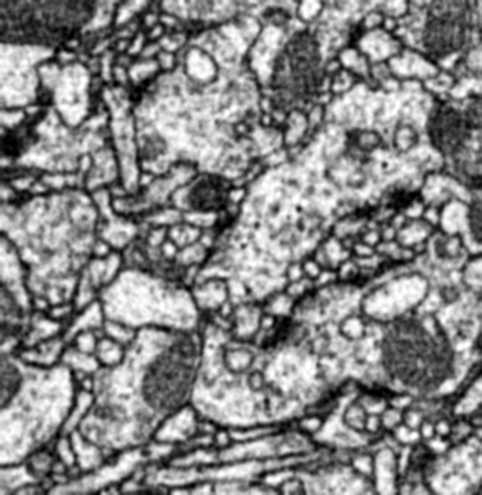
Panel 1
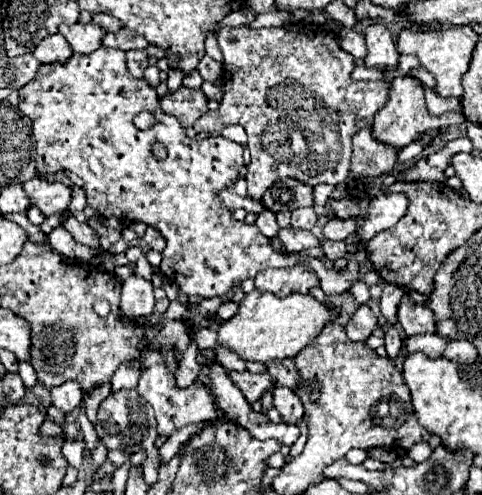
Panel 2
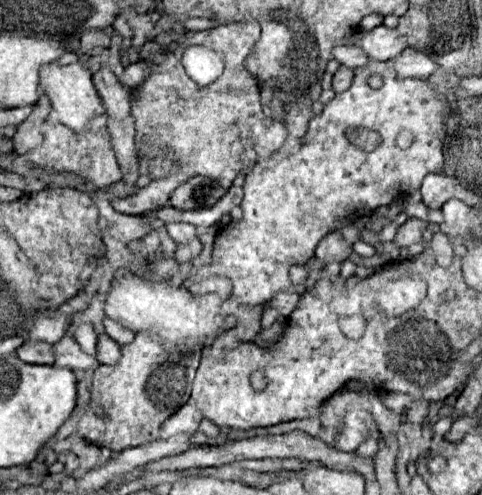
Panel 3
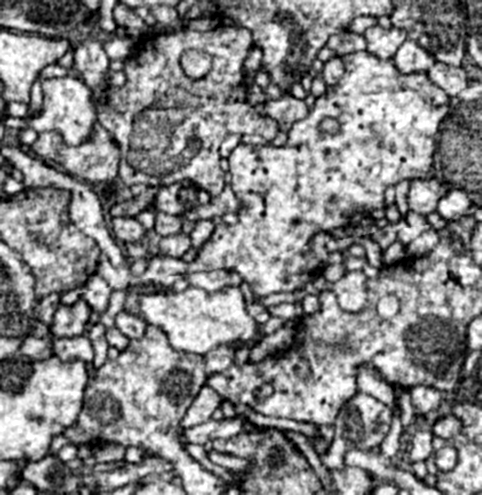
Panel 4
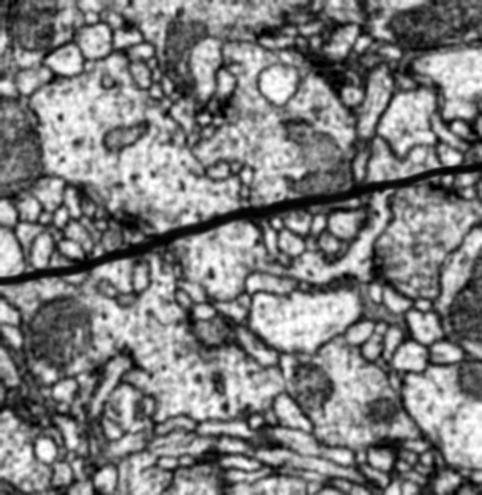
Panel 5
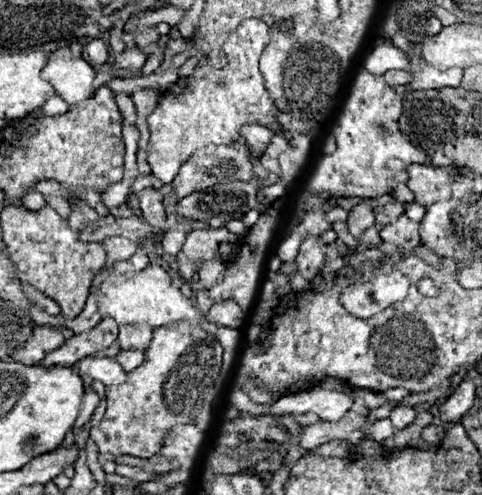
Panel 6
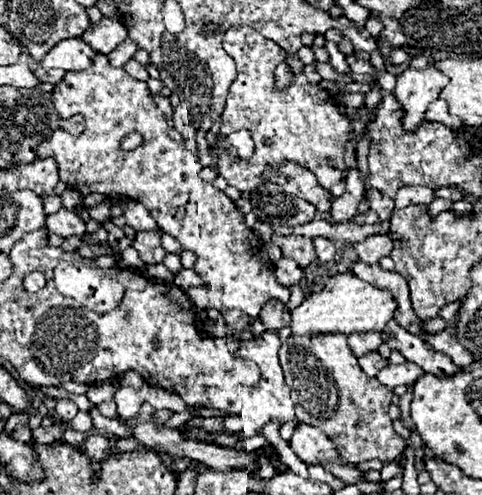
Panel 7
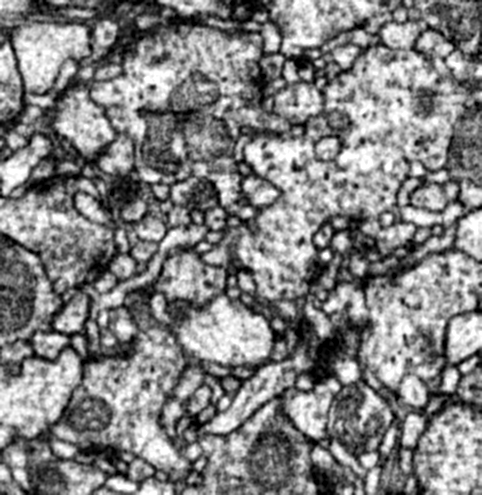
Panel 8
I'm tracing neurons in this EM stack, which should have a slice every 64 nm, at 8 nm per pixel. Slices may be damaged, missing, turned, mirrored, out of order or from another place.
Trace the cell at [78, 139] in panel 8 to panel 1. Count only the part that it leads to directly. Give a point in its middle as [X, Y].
[69, 85]

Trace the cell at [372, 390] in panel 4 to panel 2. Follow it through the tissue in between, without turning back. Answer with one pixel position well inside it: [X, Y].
[125, 376]

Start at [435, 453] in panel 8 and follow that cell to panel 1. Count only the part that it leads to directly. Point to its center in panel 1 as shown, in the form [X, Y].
[455, 475]

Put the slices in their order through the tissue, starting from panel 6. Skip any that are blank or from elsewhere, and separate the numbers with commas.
6, 7, 1, 3, 5, 4, 2, 8

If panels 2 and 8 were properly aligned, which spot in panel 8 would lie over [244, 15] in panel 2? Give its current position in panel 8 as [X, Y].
[237, 15]

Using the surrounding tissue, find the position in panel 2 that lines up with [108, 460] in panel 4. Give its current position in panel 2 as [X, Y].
[383, 462]

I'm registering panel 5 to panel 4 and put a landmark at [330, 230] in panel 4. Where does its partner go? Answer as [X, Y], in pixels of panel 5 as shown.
[145, 234]

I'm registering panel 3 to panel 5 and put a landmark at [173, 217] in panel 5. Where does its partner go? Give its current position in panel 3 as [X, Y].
[312, 211]

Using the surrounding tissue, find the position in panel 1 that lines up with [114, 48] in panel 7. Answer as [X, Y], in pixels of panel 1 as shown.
[365, 60]

